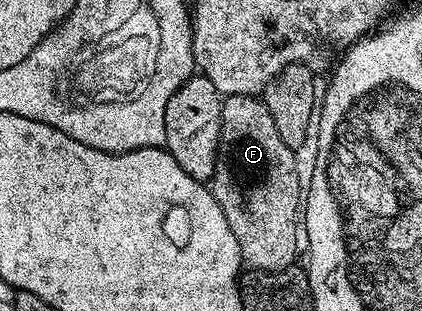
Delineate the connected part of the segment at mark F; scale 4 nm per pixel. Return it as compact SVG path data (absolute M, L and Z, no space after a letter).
M236 95L226 97L222 102L222 126L218 140L218 162L214 175L208 182L208 188L214 194L232 235L240 247L243 262L251 269L280 271L289 269L295 264L294 257L299 256L296 247L296 227L300 223L300 214L304 209L304 192L301 189L299 176L296 173L295 150L287 147L284 139L276 131L276 122L272 111L268 111L261 96Z

